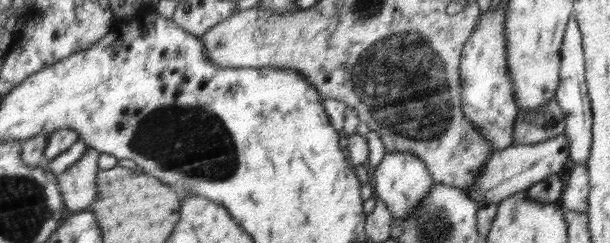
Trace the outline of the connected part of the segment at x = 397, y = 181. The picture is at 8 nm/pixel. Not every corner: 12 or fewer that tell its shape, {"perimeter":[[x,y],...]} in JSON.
{"perimeter":[[388,152],[374,196],[404,219],[433,180],[418,155]]}

